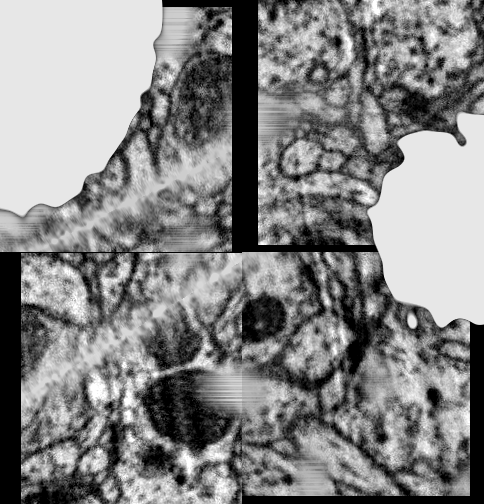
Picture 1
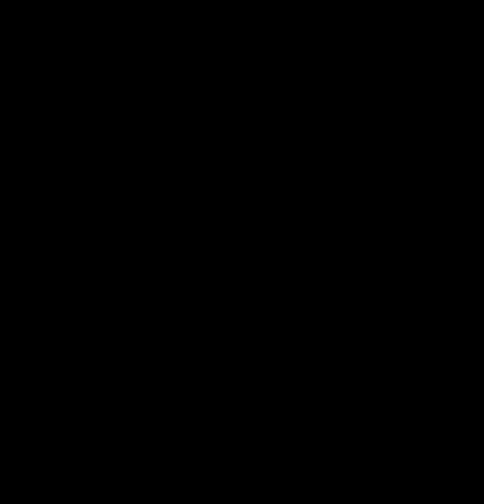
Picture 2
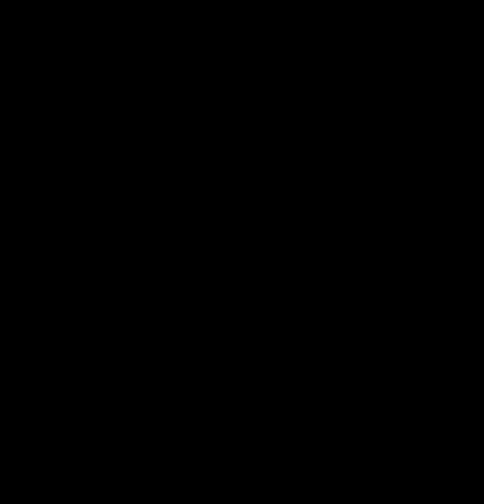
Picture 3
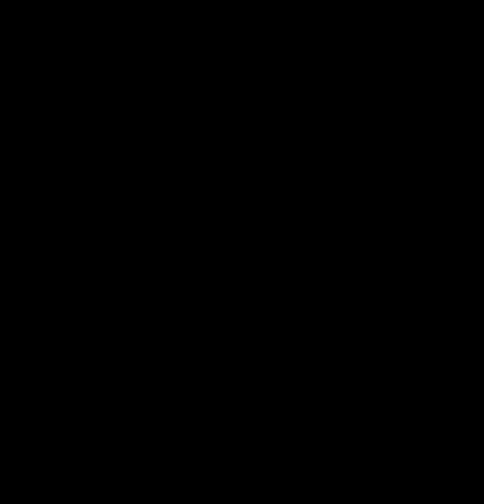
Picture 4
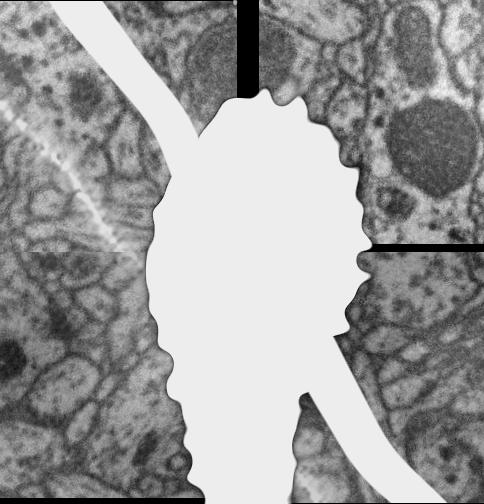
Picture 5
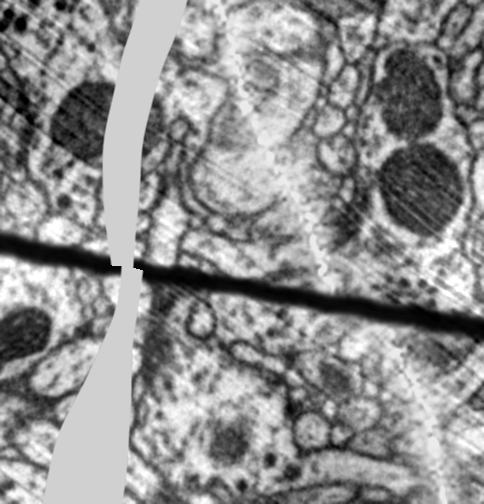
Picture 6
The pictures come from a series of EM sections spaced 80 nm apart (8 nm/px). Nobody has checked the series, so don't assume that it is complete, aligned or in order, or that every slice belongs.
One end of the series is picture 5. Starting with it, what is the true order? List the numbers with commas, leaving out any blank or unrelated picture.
5, 1, 6

